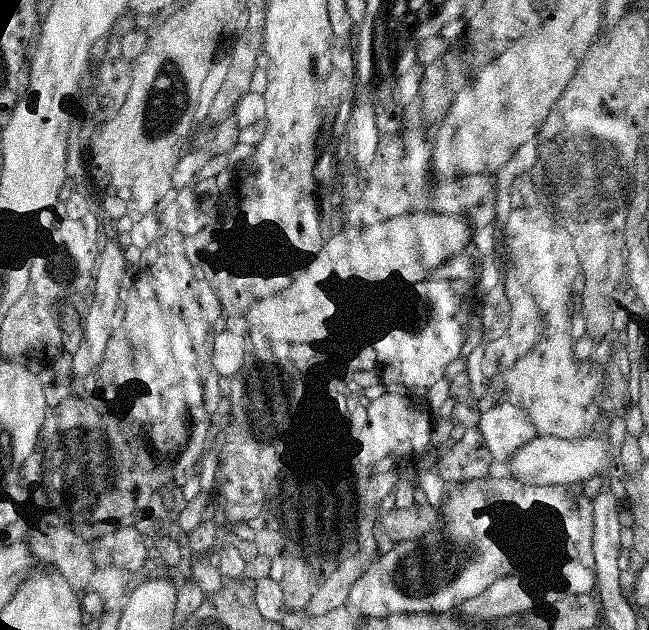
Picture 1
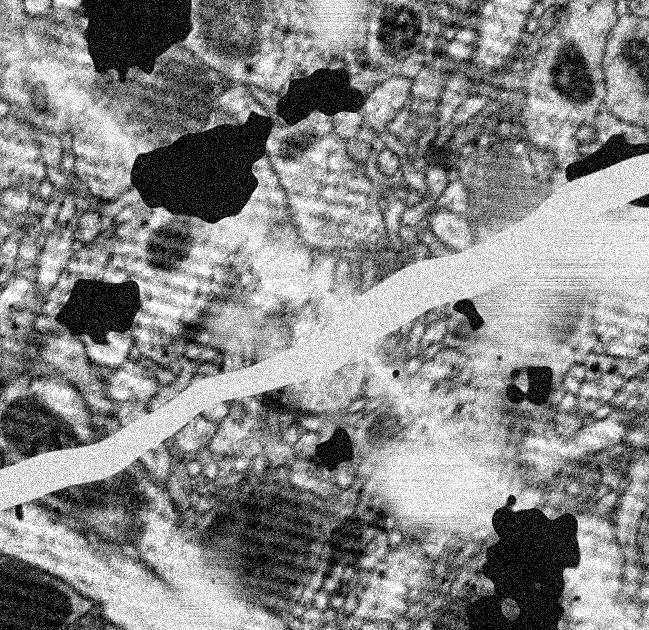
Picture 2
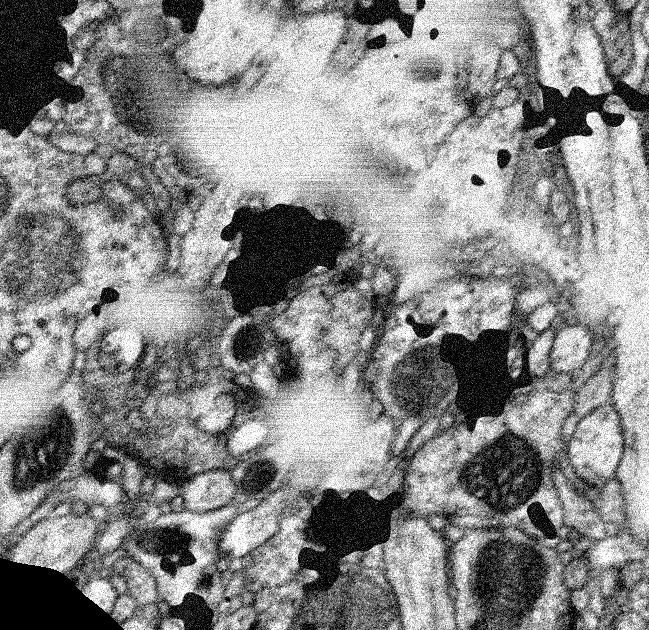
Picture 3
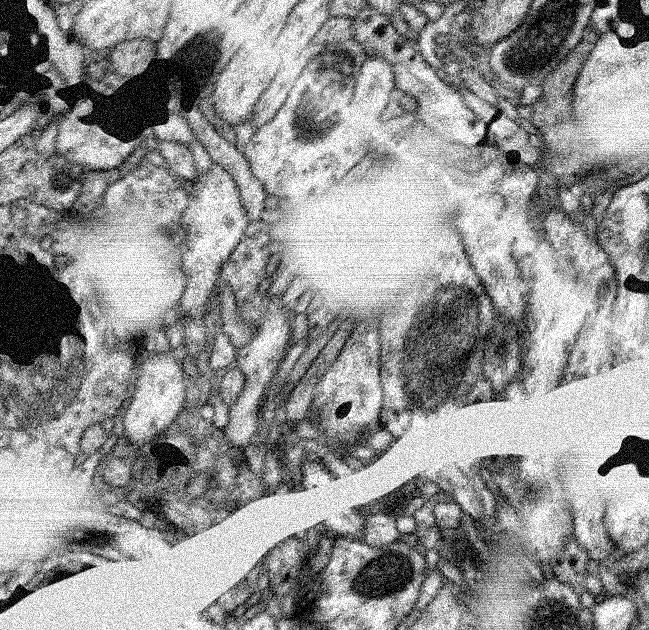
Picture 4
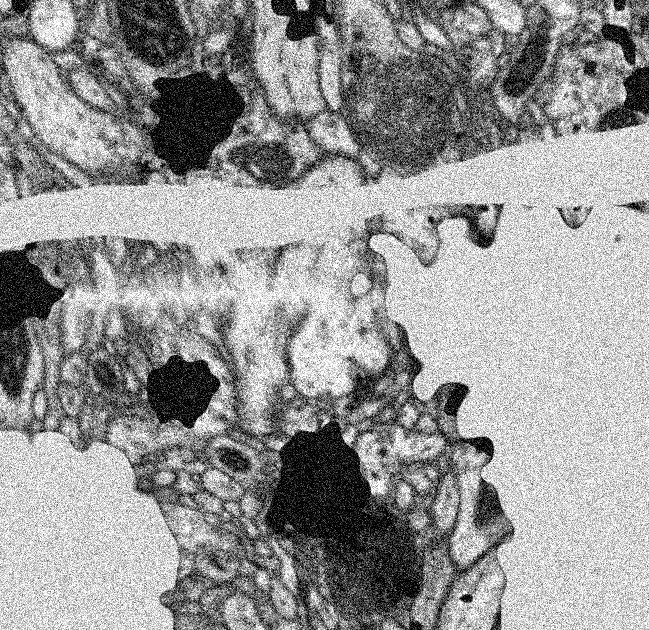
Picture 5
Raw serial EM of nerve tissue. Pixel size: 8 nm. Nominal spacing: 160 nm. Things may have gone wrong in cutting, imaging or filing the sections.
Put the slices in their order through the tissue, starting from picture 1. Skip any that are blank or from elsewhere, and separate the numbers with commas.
1, 5, 2, 3, 4

